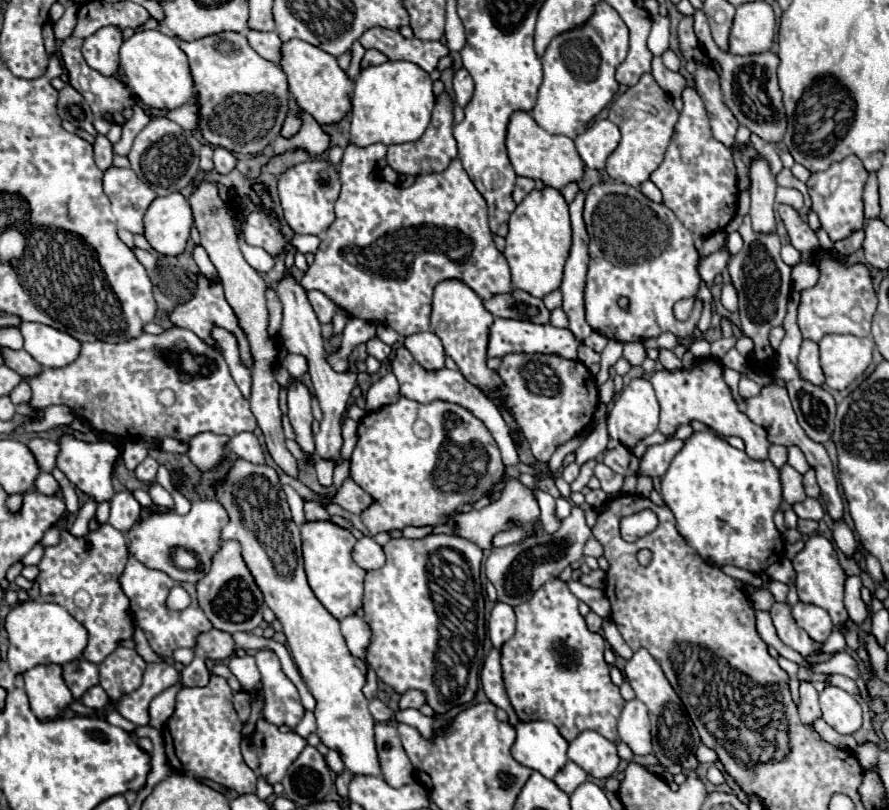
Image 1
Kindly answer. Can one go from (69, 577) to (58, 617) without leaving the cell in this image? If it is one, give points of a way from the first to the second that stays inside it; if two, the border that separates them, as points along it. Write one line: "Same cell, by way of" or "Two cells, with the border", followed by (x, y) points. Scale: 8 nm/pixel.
Two cells, with the border (39, 599), (45, 602), (60, 604), (63, 608), (66, 608), (67, 612), (72, 614), (73, 618), (86, 628), (88, 632), (87, 645)

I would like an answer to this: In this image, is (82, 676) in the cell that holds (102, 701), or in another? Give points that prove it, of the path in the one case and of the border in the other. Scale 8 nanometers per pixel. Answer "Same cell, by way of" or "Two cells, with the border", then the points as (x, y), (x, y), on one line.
Two cells, with the border (79, 701), (81, 699), (81, 696), (84, 696), (85, 692), (87, 692), (89, 688), (99, 685)

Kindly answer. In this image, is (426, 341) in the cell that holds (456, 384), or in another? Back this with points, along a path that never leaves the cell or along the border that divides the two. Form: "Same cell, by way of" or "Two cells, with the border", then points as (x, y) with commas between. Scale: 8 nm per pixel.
Two cells, with the border (400, 344), (411, 352), (413, 358), (423, 368), (433, 371), (445, 367)

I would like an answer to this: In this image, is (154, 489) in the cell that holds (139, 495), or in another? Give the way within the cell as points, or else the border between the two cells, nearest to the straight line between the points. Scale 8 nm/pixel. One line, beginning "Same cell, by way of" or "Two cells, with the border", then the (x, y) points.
Two cells, with the border (147, 489), (149, 496), (151, 497), (151, 500), (153, 501), (153, 504), (155, 504), (155, 506), (173, 508)

